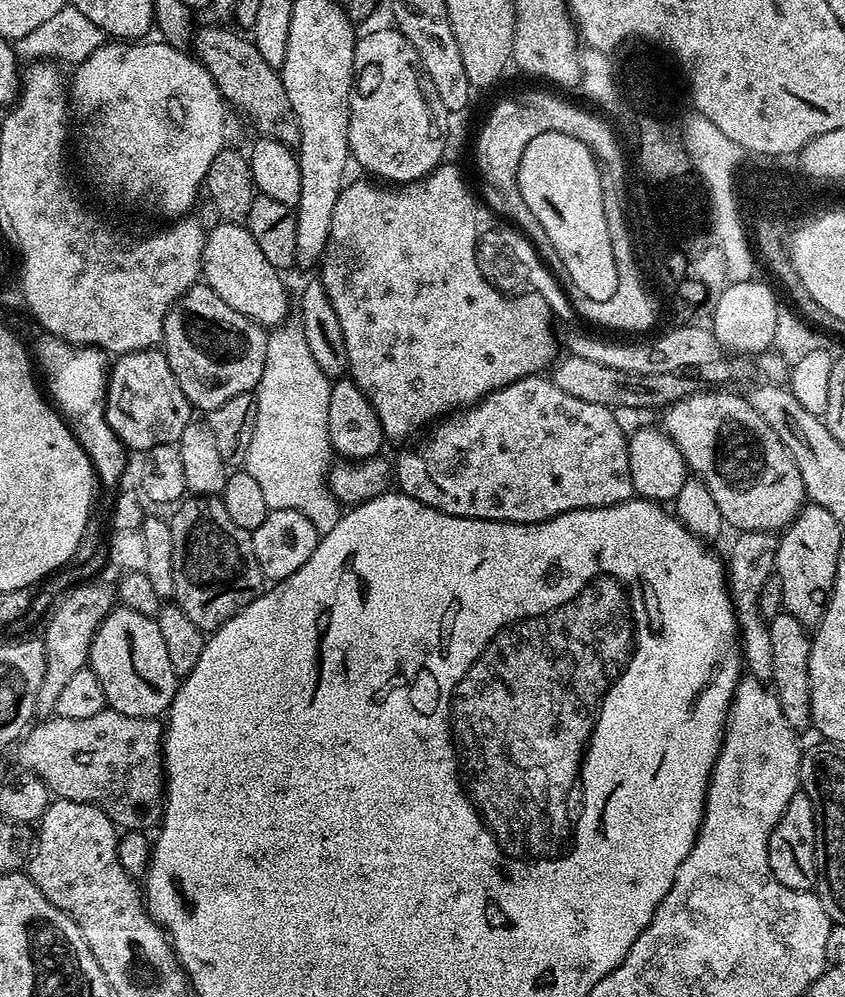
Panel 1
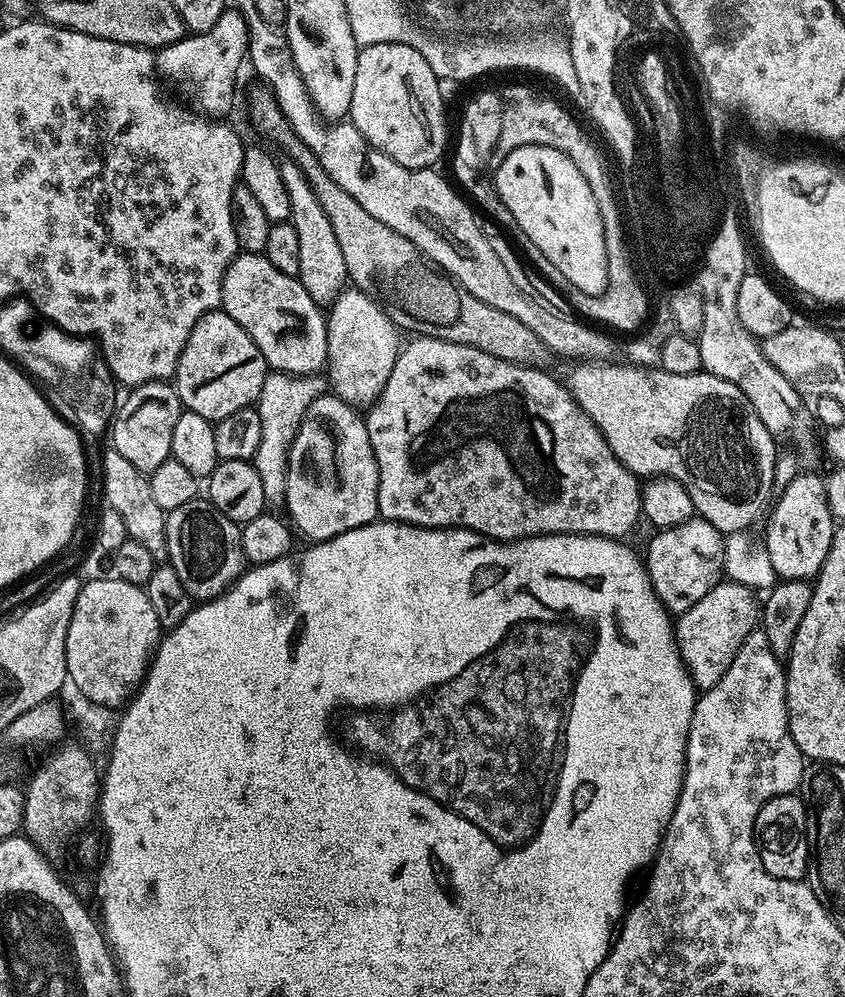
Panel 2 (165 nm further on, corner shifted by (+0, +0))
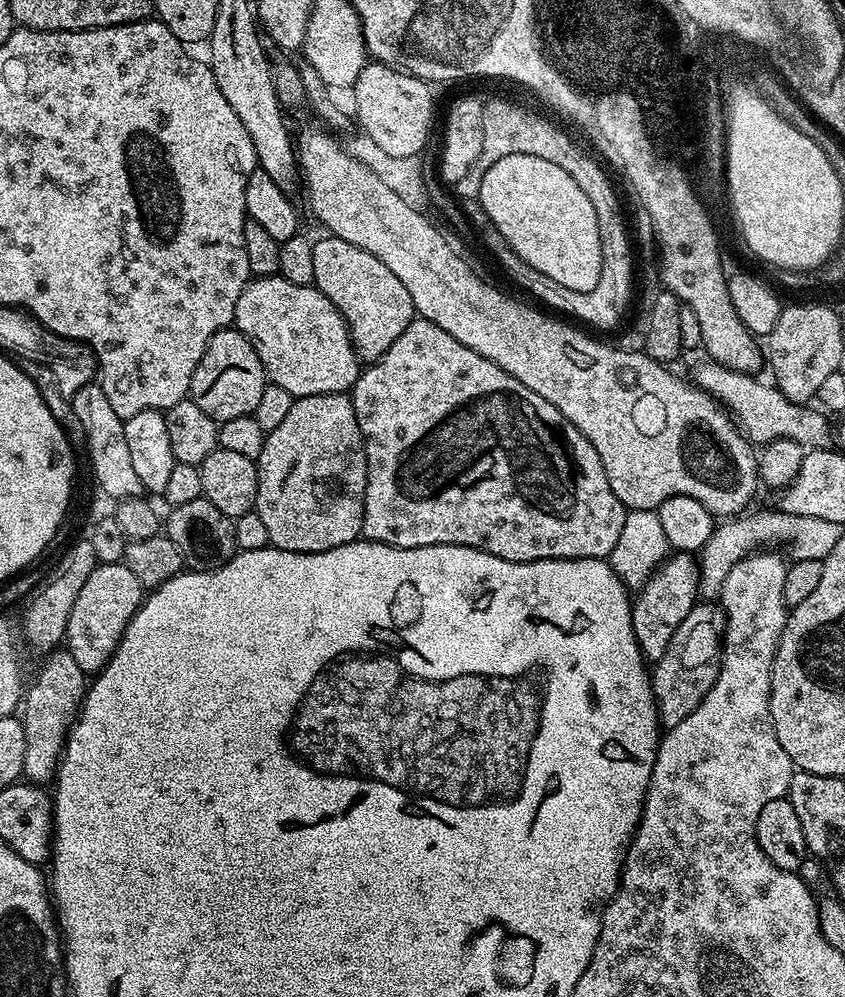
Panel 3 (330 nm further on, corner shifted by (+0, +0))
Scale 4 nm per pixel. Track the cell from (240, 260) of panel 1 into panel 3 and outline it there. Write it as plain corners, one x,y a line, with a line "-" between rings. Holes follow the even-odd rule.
279,274
274,276
257,276
249,279
247,286
242,290
242,294
238,294
238,306
236,307
234,327
237,332
242,333
254,346
254,350
258,354
258,358
264,367
265,377
267,377
271,383
282,386
282,390
286,390
294,398
301,396
344,394
351,389
352,385
356,383
356,379
360,377
362,364
356,355
355,348
352,347
352,335
348,333
348,324
344,320
344,315
332,305
328,296
322,295
314,286
298,286
294,282
284,279
284,277

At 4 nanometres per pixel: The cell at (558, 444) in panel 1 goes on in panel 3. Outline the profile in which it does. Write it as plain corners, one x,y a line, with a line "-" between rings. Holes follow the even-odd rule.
419,318
412,319
410,326
406,326
406,330
402,330
402,334
398,334
398,342
394,342
394,346
390,346
390,350
387,354
381,356
380,359
375,362
369,363
367,367
361,371
360,377
356,379
356,383
353,384
350,389
350,399
352,409
356,415
356,421
360,427
360,437
364,440
364,457
366,458
363,539
373,540
379,544
398,546
399,548
421,548
422,546
434,546
435,544
466,546
467,548
477,548
486,554
494,554
498,558
509,560
510,562
518,562
519,564
534,562
535,560
577,560
578,558
594,558
595,560
599,560
601,558
611,557
614,546
618,542
618,534
622,534
622,526
626,522
628,512
625,509
624,503
618,498
618,494
614,494
614,490
610,490
608,475
591,442
589,442
557,408
550,406
550,402
546,402
546,398
542,398
538,394
534,394
534,390
522,386
522,382
518,382
518,378
506,374
506,370
502,370
494,362
482,358
482,354
478,354
474,350
467,348
462,342
458,342
458,338
454,338
434,322
421,320

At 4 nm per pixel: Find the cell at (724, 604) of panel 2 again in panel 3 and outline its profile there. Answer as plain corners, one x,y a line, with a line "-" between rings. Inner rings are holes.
712,602
697,603
690,614
686,614
686,622
674,630
674,638
670,638
666,654
655,661
650,672
652,693
656,699
656,715
665,729
678,726
678,722
690,718
690,714
698,710
702,698
706,698
710,686
714,686
720,673
725,625
723,608

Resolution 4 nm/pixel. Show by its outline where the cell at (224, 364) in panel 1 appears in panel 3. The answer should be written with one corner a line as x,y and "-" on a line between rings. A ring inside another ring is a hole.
235,327
220,329
210,338
194,370
190,398
214,421
251,416
256,411
262,390
266,387
264,367
249,340

